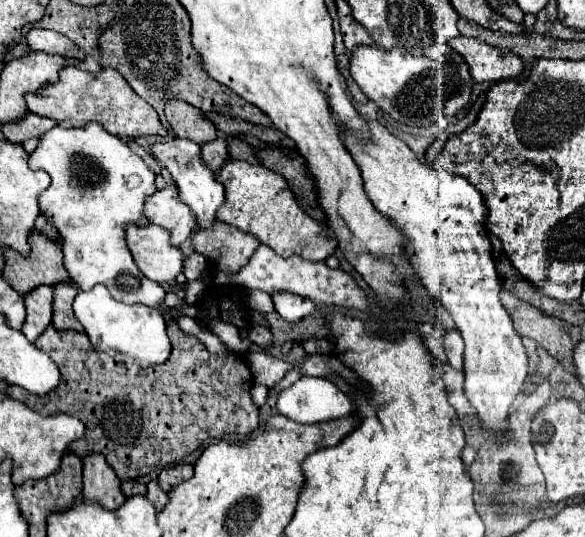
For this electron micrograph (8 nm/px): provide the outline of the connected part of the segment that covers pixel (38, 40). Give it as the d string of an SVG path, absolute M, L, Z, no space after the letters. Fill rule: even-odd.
M32 28L26 34L26 42L28 42L28 50L40 50L40 52L46 52L46 54L70 52L78 60L84 60L84 52L78 50L74 42L70 42L64 34L58 34L58 32L52 32L52 30Z

